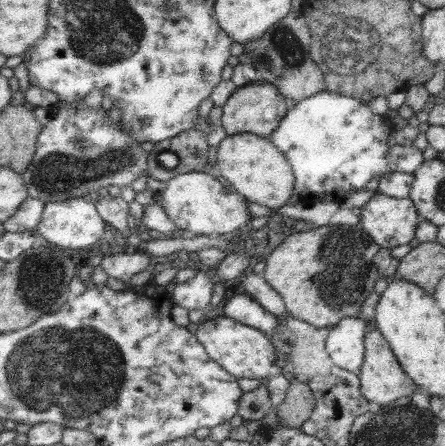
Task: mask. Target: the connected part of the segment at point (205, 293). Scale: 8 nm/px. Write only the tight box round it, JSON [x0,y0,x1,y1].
[173,268,216,310]

